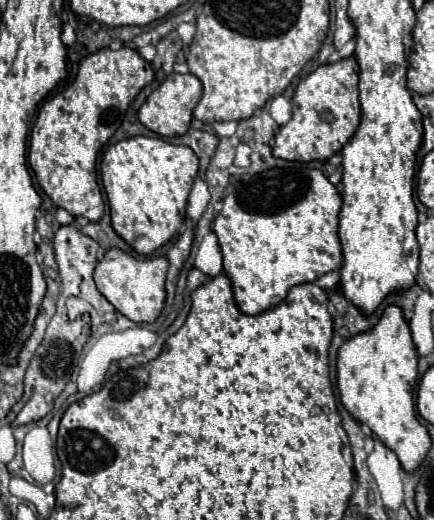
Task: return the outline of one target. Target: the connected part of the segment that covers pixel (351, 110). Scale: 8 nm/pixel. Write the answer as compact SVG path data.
M353 56L335 64L323 64L301 80L293 94L293 118L279 128L275 136L273 156L283 160L327 160L337 154L355 134L361 120L359 106L359 64Z

